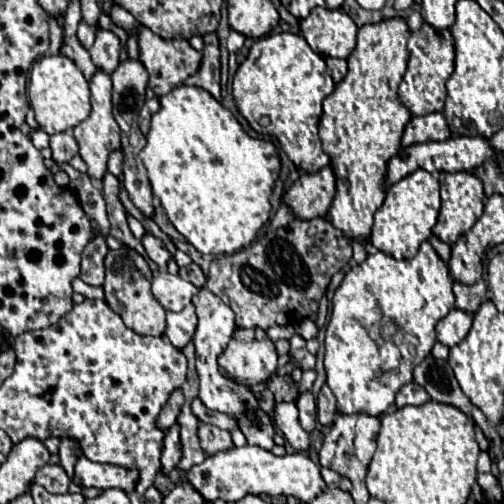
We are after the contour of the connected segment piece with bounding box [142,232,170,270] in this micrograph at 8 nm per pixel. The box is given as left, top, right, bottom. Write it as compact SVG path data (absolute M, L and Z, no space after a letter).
M146 232L144 238L142 238L142 244L144 244L144 248L146 248L150 260L154 260L154 262L160 266L160 270L166 270L166 264L168 264L168 260L170 260L170 252L168 252L166 246L162 244L162 240Z

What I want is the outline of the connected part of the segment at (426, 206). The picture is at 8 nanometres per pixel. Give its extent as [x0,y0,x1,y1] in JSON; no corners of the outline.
[370,170,440,260]

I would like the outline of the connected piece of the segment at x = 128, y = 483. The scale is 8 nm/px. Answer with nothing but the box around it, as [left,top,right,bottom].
[74,456,138,494]

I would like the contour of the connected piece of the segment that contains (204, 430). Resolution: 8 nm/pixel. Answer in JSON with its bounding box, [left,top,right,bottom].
[198,424,234,456]

